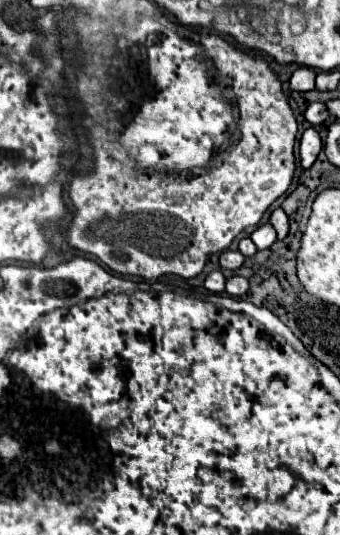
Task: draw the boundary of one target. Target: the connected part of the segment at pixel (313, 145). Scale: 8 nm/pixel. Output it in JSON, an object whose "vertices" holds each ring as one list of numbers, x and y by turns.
{"vertices":[[308,128,300,140,300,164,302,164,302,168,310,168,316,162,320,150,322,150,322,140,320,140,318,132,314,128]]}

